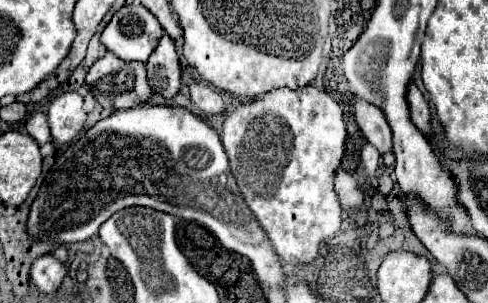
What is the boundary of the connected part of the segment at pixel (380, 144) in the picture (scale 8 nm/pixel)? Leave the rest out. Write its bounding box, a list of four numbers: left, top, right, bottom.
[355,98,393,154]

